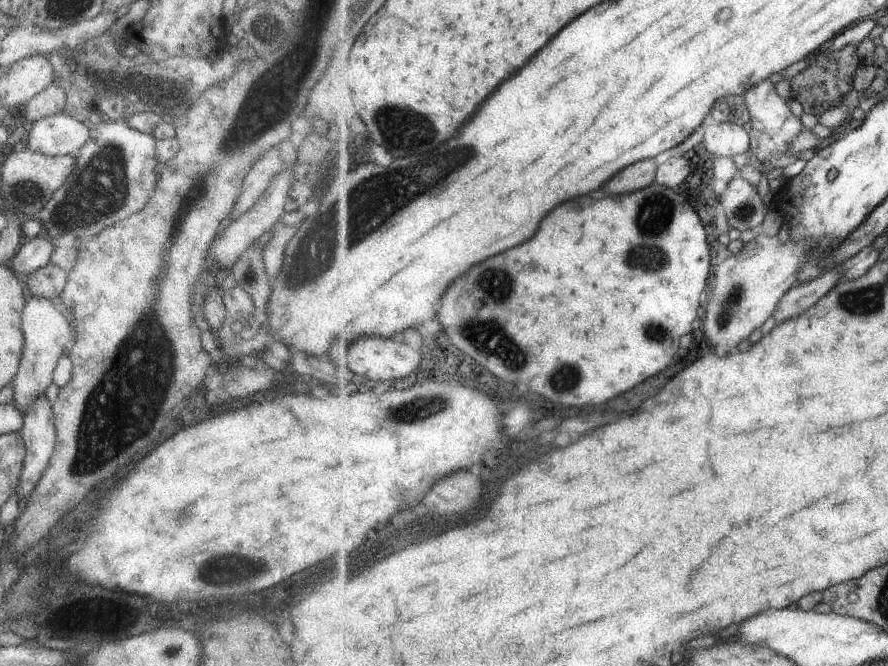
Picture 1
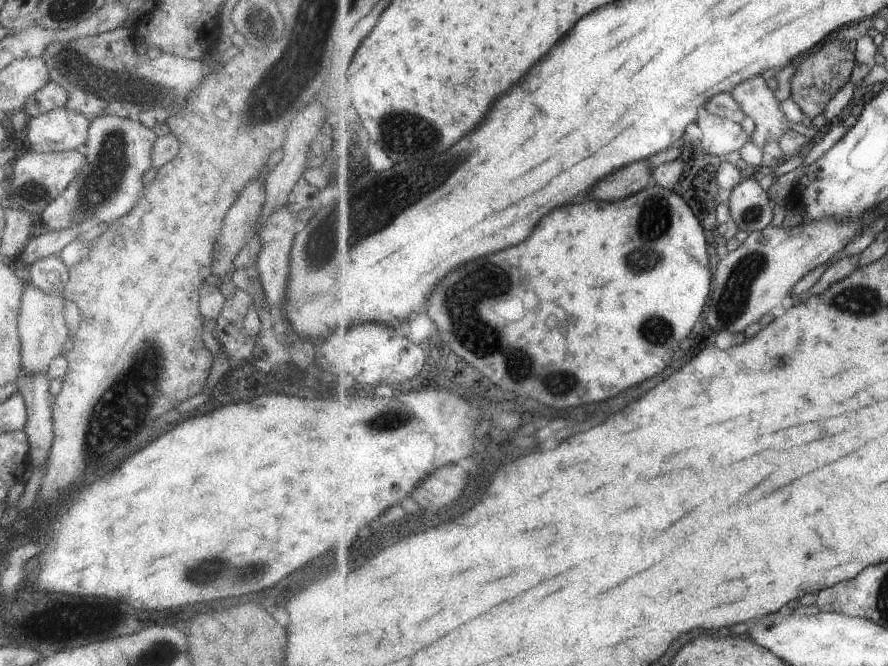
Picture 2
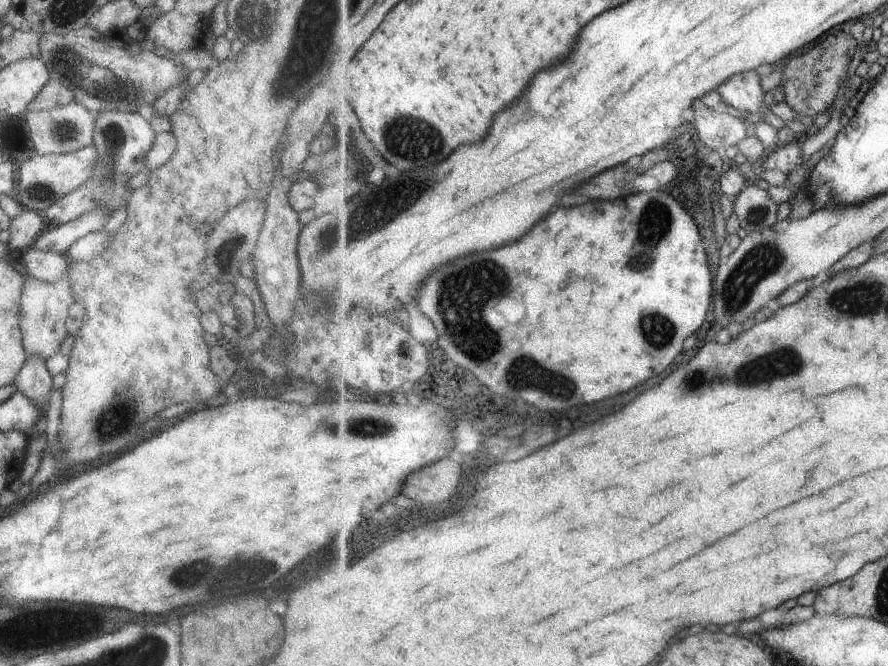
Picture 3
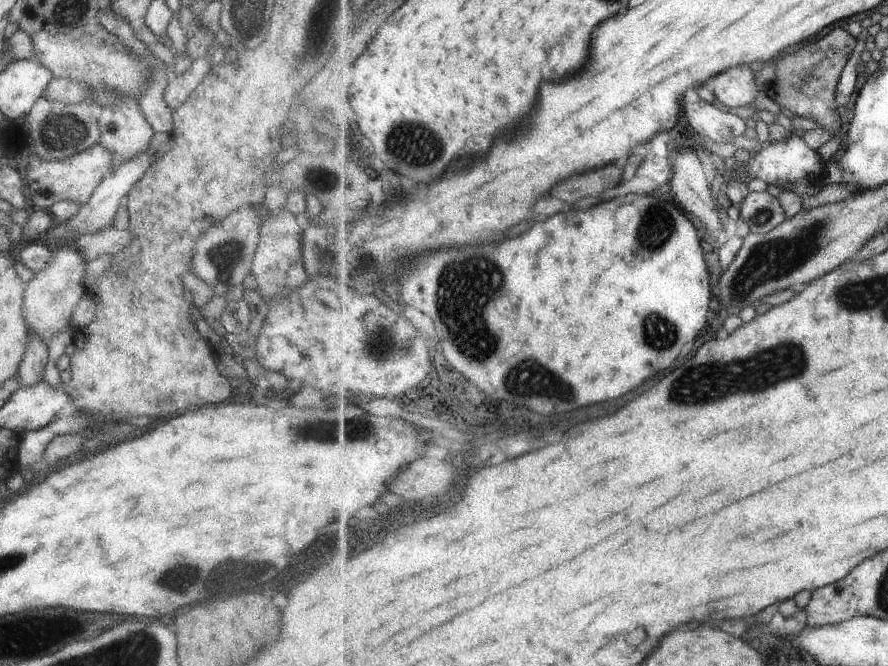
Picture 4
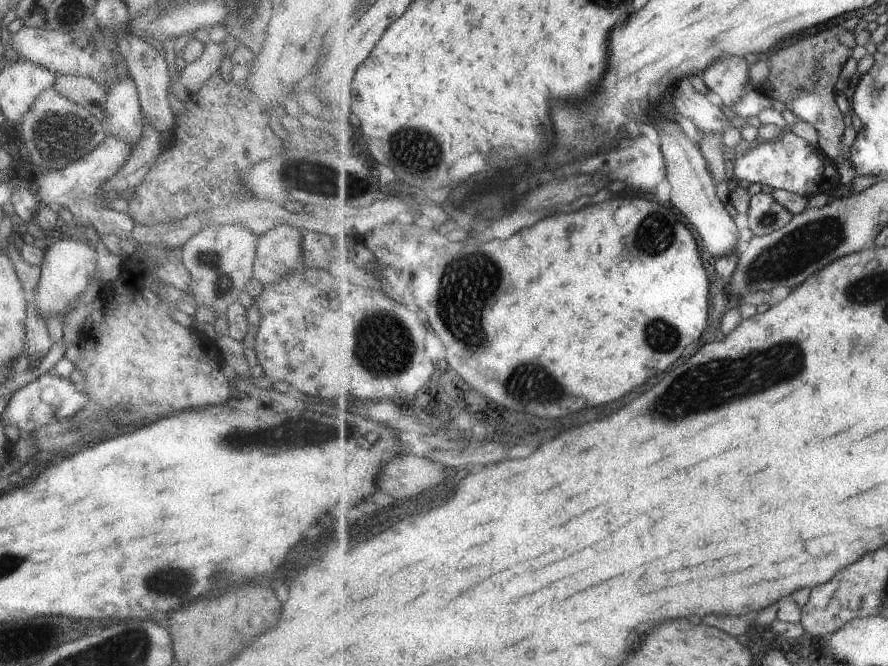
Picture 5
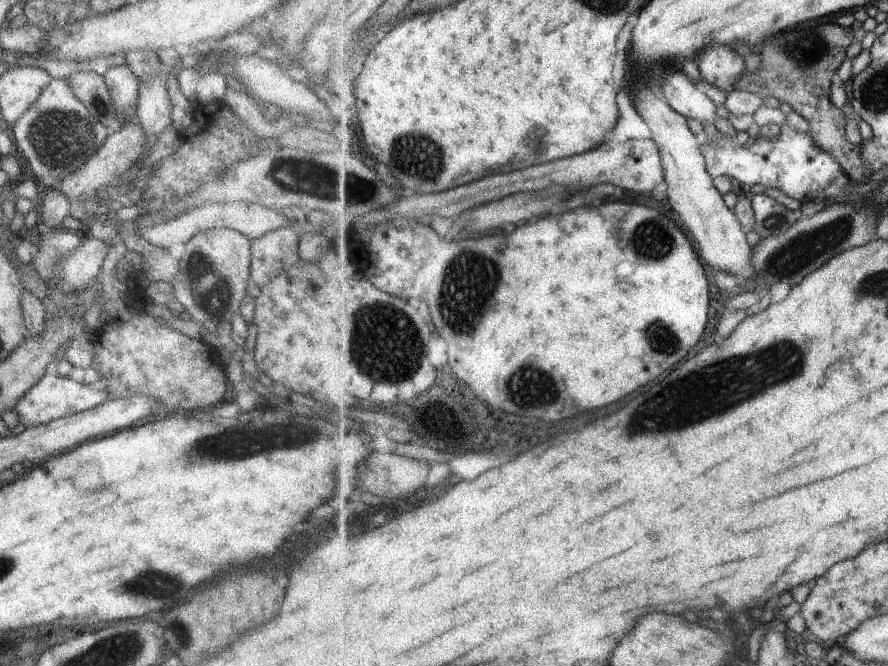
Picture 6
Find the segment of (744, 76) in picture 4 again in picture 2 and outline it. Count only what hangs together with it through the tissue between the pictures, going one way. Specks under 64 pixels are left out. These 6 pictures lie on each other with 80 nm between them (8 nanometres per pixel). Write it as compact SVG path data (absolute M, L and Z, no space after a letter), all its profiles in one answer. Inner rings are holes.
M761 75L742 82L731 93L753 120L755 129L750 136L751 142L761 150L771 141L779 143L791 131L793 122L782 109L777 93Z

